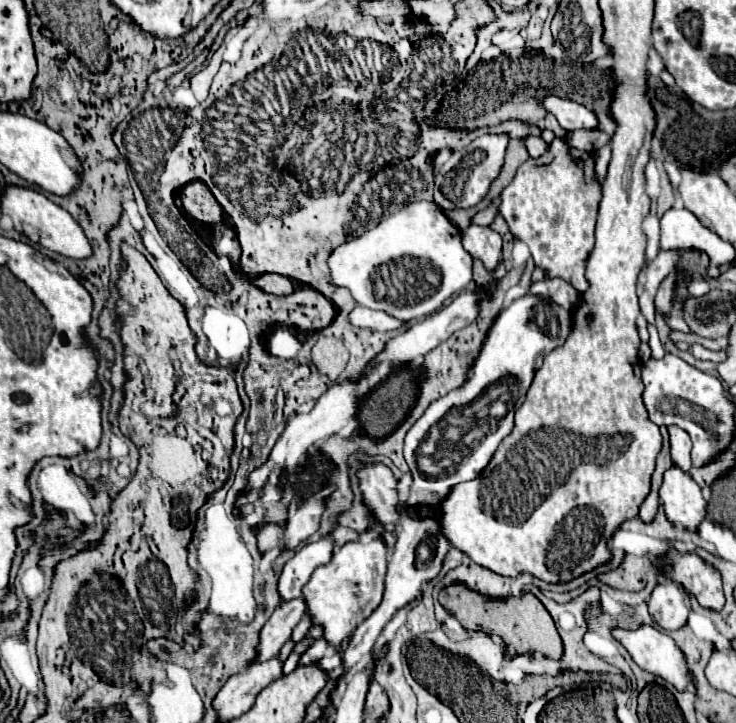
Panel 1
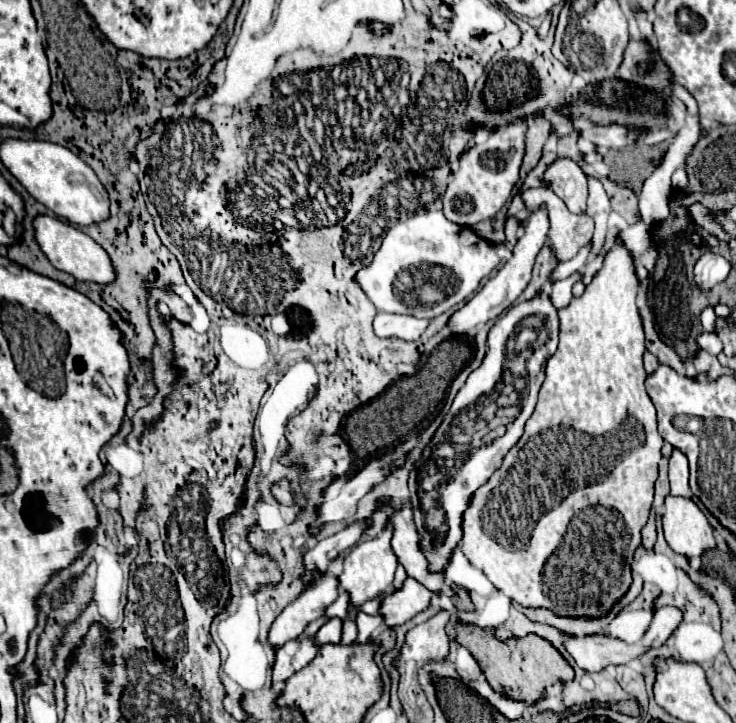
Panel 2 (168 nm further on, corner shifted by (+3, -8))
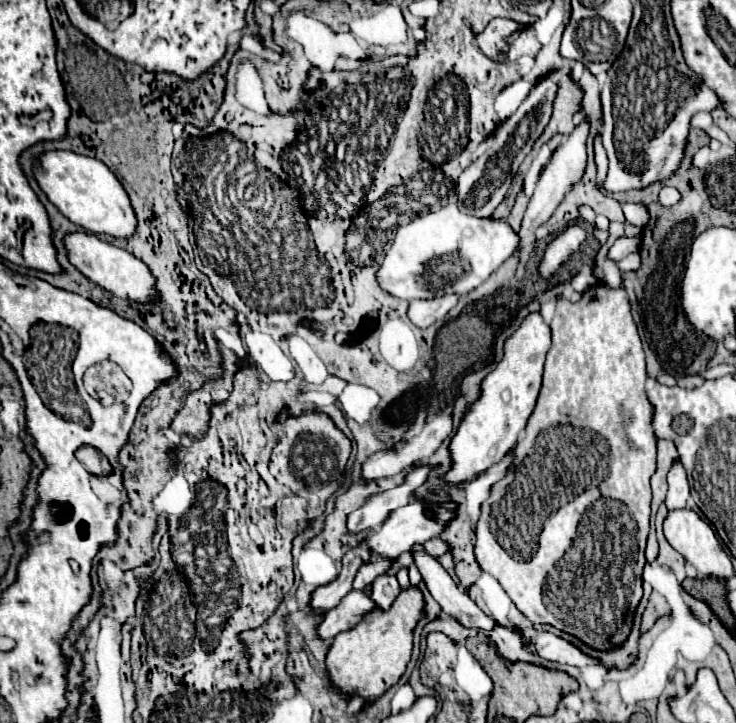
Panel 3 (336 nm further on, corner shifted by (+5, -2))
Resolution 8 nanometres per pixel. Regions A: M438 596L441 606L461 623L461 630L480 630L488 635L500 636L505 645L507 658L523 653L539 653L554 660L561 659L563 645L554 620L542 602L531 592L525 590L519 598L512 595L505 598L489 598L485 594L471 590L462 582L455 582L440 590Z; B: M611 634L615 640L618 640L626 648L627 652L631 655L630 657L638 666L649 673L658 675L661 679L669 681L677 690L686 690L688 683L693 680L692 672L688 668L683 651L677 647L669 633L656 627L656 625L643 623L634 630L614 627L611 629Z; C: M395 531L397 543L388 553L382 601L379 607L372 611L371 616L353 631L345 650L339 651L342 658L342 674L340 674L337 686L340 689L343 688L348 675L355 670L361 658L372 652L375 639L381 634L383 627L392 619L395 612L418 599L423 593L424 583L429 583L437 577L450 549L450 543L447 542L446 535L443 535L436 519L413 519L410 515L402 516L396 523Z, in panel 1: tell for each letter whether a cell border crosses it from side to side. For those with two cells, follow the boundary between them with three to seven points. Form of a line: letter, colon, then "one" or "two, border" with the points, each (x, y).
A: one
B: one
C: one

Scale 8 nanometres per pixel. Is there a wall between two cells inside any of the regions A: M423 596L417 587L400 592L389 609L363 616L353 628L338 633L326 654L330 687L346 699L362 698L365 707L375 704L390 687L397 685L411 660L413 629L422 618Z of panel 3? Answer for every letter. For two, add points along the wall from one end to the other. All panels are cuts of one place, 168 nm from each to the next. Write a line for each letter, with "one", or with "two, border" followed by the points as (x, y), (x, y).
A: one

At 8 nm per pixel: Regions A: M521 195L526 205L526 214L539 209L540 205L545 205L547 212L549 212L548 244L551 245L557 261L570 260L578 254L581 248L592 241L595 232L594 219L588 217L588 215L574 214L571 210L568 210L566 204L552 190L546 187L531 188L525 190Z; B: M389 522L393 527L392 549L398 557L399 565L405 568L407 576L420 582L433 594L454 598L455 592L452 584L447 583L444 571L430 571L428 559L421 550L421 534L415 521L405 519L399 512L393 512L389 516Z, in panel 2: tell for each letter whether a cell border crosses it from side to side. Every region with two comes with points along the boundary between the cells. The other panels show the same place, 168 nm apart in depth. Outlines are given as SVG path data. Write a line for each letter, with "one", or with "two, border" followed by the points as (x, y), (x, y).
A: one
B: one

